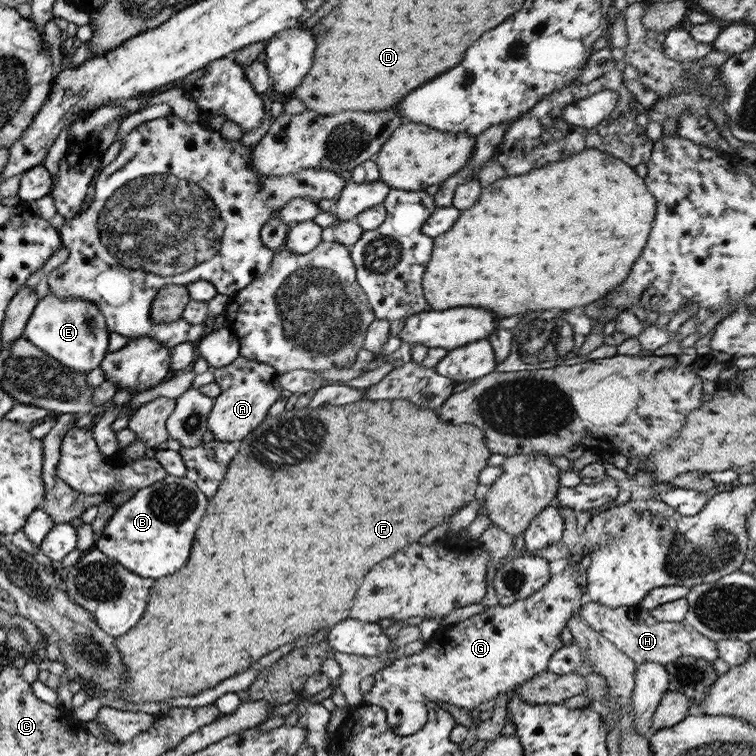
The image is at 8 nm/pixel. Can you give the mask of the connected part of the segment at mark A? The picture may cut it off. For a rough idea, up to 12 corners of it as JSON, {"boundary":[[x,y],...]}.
{"boundary":[[238,356],[213,374],[207,427],[244,441],[281,398],[280,374]]}

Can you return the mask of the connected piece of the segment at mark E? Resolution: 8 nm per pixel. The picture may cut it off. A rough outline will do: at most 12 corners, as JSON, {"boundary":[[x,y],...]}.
{"boundary":[[37,300],[24,335],[88,375],[108,353],[105,316],[88,300]]}

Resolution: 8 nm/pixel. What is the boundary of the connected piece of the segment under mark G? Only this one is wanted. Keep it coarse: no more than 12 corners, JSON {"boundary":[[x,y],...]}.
{"boundary":[[582,543],[528,598],[440,627],[373,676],[390,730],[546,671],[584,603]]}

